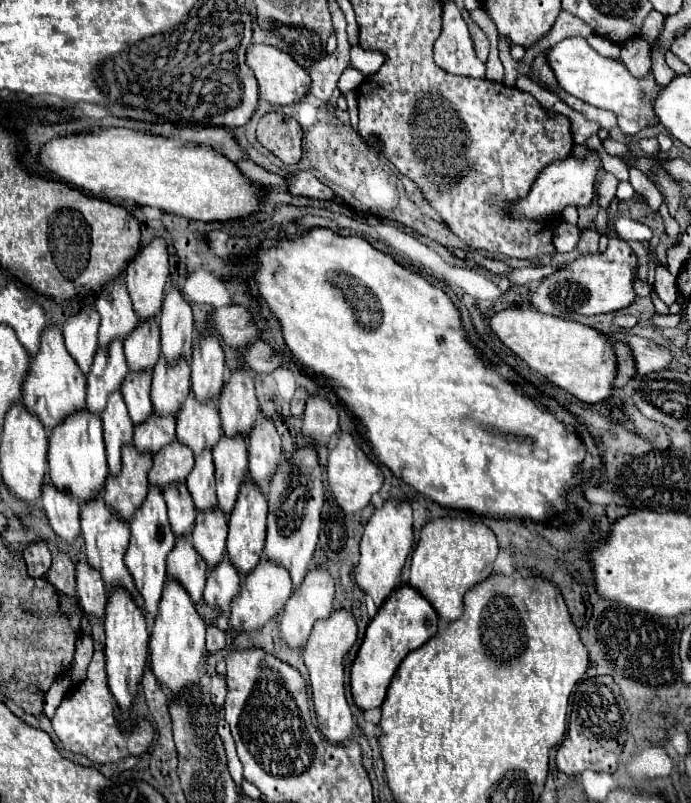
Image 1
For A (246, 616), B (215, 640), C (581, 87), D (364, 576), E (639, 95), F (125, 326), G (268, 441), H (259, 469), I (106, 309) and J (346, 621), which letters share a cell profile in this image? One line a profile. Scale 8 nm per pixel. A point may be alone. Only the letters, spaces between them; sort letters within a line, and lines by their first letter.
A
B
C E
D
F I
G H
J

